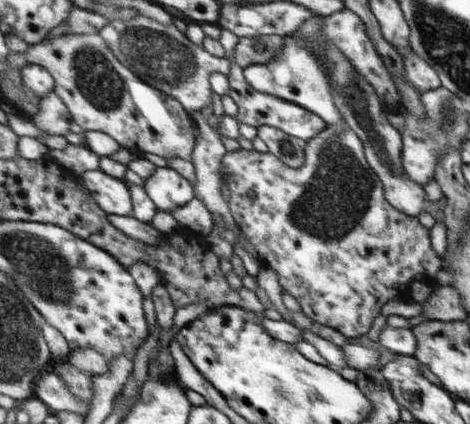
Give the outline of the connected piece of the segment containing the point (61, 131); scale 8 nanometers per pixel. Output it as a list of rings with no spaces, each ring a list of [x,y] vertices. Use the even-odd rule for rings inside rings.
[[[54,90],[50,96],[43,98],[41,110],[33,122],[39,129],[49,134],[69,136],[73,120],[73,113],[67,103],[61,98],[60,93]]]

